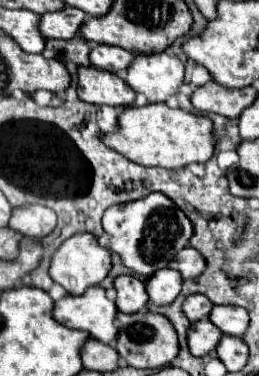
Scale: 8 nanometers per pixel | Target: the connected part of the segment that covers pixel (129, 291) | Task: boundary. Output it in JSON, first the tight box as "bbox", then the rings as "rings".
{"bbox":[113,276,149,314],"rings":[[[117,276],[113,280],[113,288],[117,290],[115,306],[119,312],[125,312],[125,314],[139,312],[145,308],[149,300],[145,292],[145,284],[135,276]]]}

